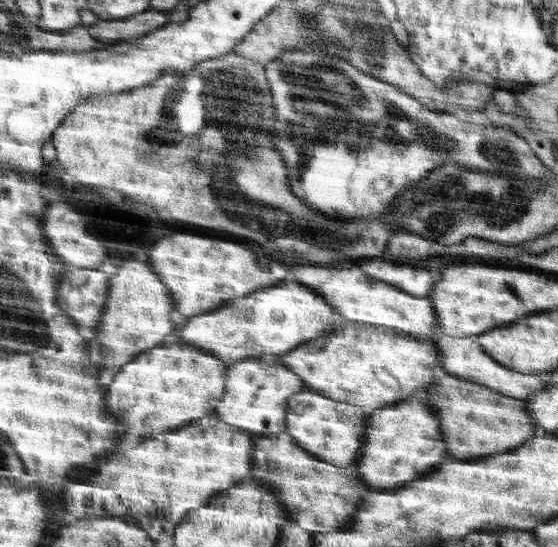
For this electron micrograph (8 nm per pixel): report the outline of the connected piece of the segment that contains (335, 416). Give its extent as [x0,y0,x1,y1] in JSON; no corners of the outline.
[285,389,370,468]

